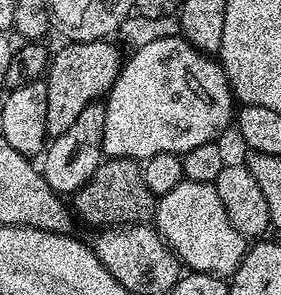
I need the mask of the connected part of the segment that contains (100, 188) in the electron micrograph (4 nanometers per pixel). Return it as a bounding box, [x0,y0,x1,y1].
[71,158,158,229]

